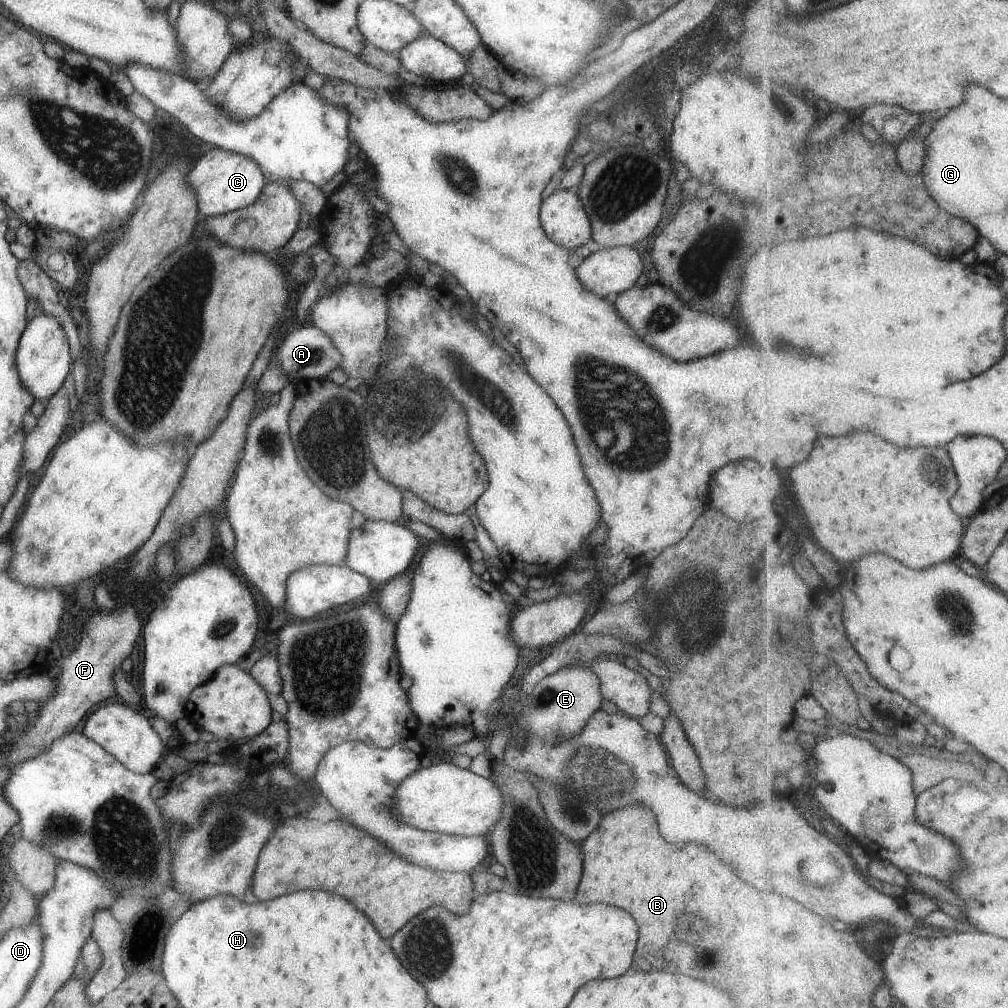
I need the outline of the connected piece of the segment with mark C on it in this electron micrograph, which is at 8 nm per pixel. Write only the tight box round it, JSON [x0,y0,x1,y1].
[187,146,266,222]

